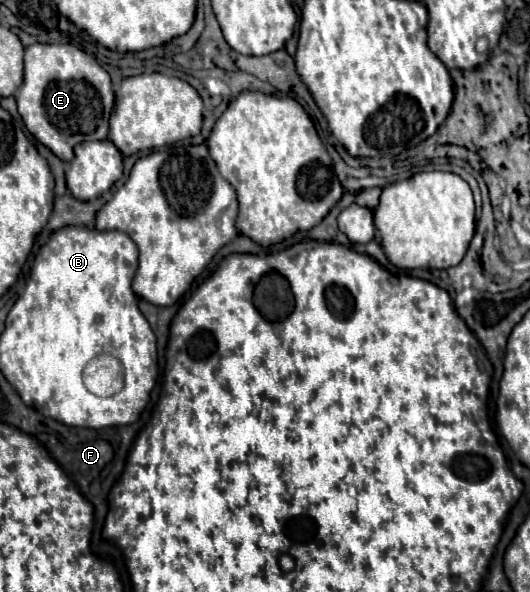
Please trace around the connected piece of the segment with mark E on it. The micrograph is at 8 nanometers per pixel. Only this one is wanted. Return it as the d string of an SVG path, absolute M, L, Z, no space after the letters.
M32 44L24 54L24 82L16 90L18 112L28 132L60 160L74 158L74 146L84 140L106 140L114 92L108 72L72 44Z

